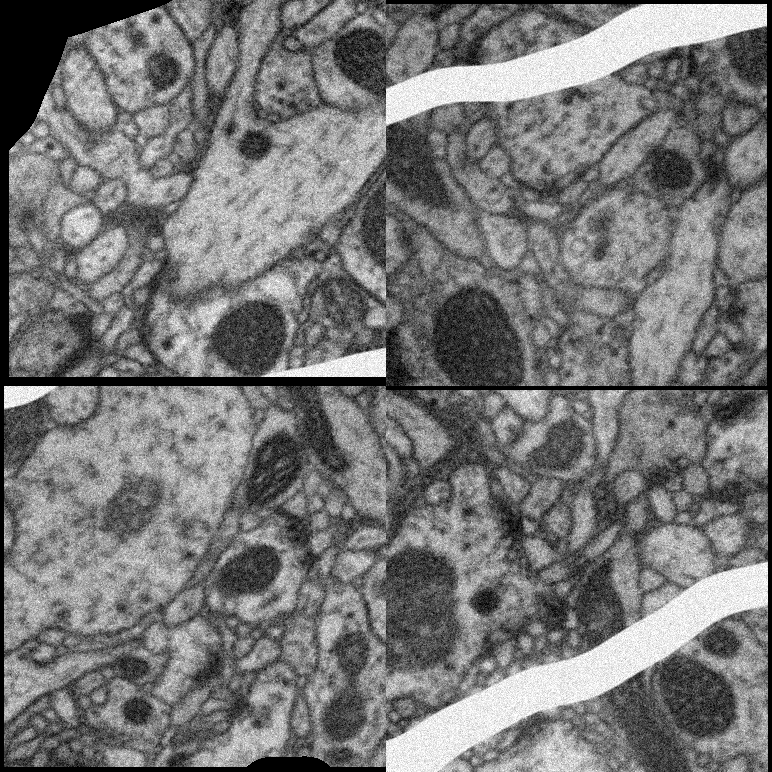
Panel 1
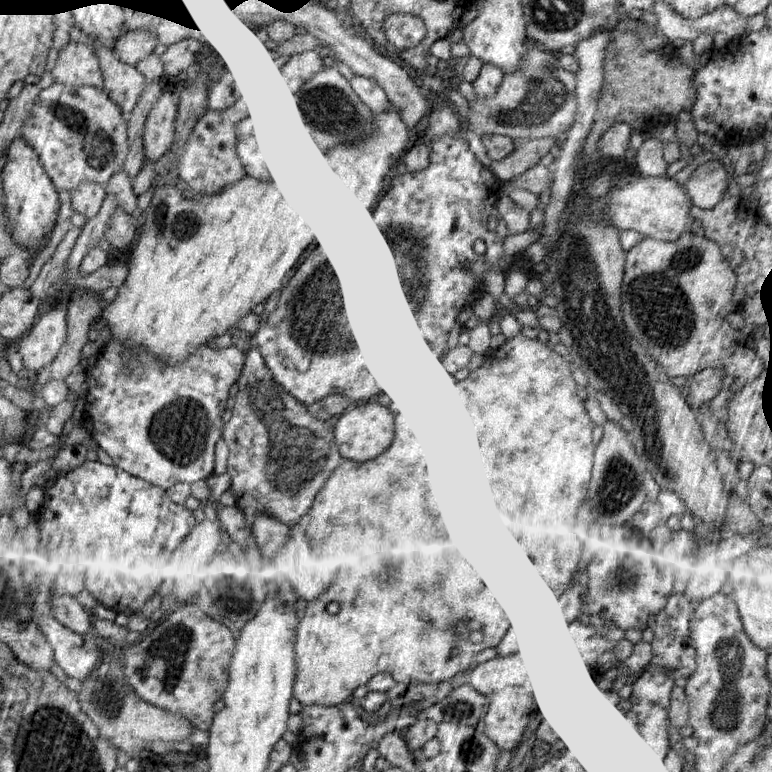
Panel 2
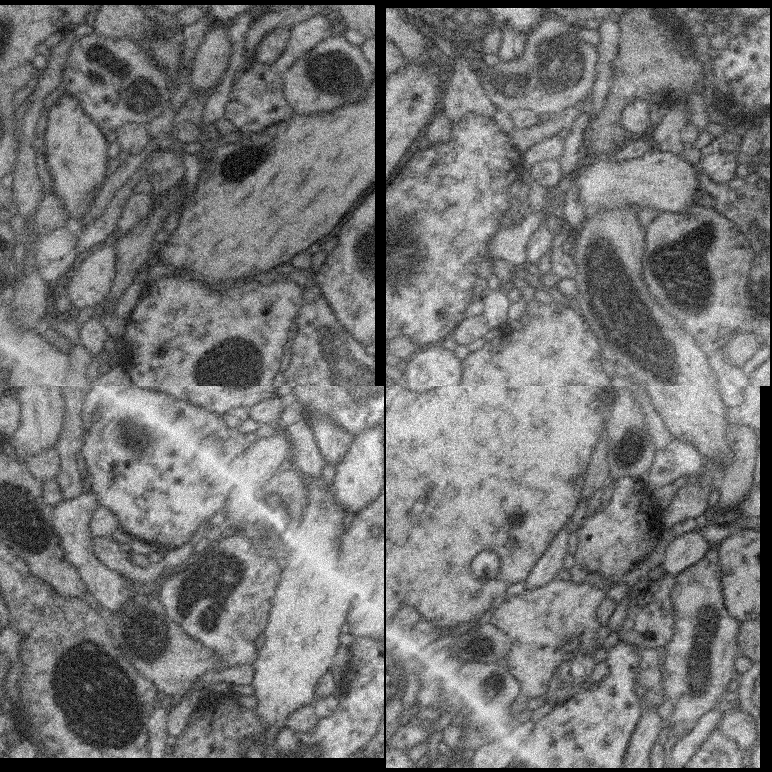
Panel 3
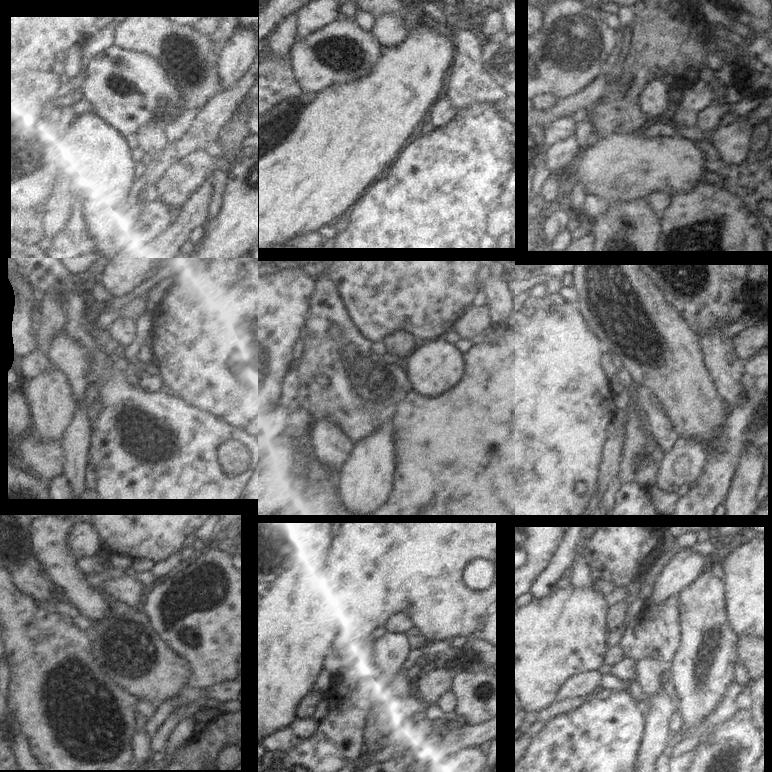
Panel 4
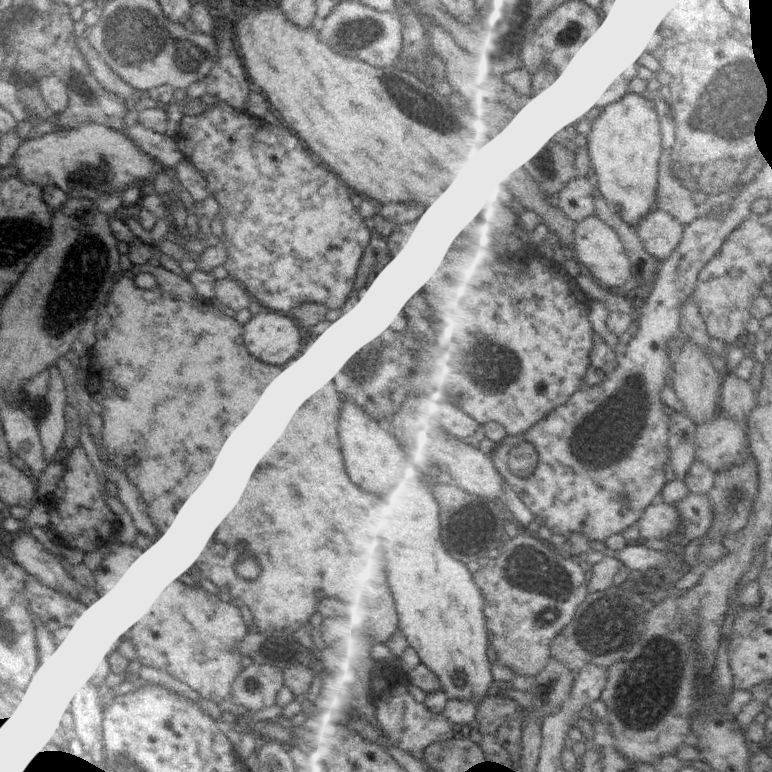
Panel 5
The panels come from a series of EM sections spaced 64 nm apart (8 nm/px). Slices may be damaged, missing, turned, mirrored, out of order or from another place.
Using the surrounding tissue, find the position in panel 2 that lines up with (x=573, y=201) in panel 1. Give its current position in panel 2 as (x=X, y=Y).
(x=147, y=623)

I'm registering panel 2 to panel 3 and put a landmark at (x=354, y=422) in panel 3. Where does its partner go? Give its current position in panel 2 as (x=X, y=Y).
(x=284, y=503)

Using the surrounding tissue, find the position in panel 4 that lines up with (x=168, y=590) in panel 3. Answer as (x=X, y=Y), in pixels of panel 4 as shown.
(x=153, y=605)

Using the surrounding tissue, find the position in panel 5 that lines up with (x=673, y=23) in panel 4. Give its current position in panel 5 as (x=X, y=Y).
(x=31, y=24)

